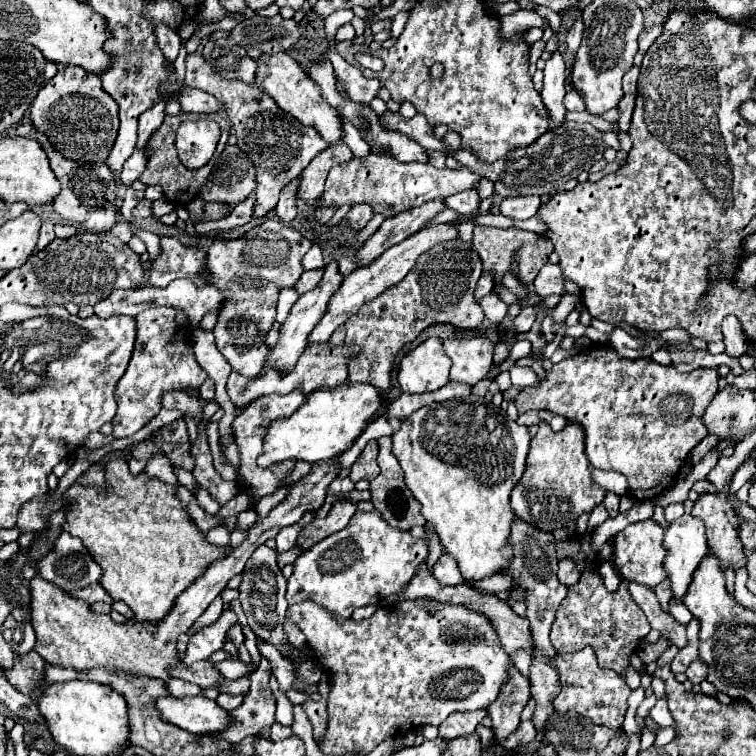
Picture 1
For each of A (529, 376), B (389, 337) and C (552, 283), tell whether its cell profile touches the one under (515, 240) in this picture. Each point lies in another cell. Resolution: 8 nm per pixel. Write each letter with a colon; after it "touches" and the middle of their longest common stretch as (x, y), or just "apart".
A: apart
B: touches (479, 256)
C: touches (537, 273)

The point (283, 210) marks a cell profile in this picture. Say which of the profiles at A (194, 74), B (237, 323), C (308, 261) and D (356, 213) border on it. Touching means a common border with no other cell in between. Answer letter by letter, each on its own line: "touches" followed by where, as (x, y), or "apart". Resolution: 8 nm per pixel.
A: touches (281, 192)
B: touches (282, 221)
C: apart
D: apart

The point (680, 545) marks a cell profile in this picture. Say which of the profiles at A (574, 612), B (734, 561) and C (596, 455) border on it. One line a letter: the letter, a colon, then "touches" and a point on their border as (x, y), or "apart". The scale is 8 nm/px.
A: apart
B: touches (703, 528)
C: apart

